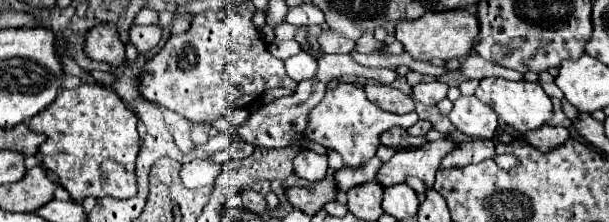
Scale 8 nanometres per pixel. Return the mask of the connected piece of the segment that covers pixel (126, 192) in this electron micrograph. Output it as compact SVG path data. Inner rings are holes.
M81 83L75 89L65 89L57 95L55 103L29 121L29 129L47 135L47 141L39 147L43 167L57 175L59 185L71 195L71 199L129 199L137 195L135 159L141 145L137 117L115 91L97 83Z

